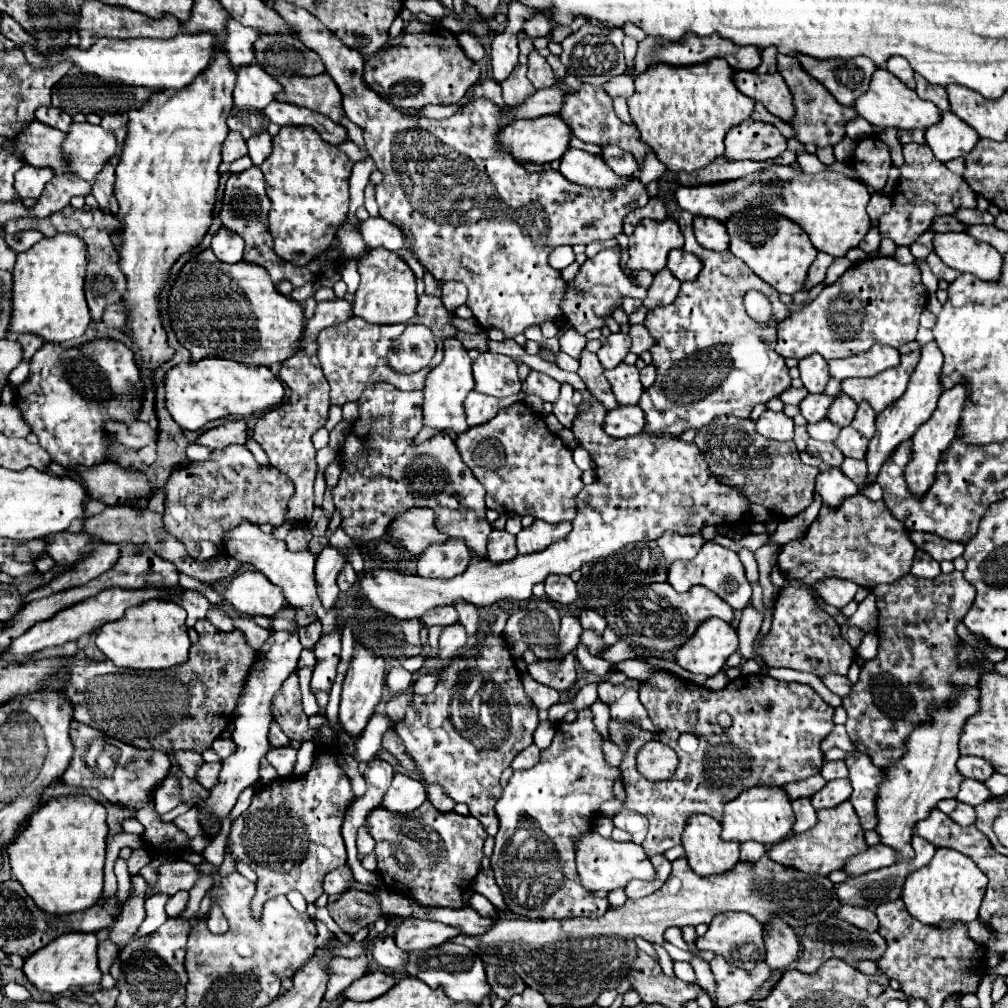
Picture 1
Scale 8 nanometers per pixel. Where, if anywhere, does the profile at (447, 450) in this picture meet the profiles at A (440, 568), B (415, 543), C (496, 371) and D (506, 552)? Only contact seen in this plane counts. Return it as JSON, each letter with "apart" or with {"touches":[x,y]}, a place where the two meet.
{"A":{"touches":[465,544]},"B":{"touches":[421,506]},"C":"apart","D":{"touches":[486,543]}}

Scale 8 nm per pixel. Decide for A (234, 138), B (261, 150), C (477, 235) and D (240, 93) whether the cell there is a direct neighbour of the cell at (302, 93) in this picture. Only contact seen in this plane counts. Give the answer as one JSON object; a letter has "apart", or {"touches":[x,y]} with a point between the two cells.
{"A":"apart","B":"apart","C":{"touches":[339,90]},"D":{"touches":[281,90]}}

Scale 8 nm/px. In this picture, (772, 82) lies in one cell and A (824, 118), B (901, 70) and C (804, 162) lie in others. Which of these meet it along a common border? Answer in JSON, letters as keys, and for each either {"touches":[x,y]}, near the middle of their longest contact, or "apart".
{"A":{"touches":[790,93]},"B":"apart","C":"apart"}

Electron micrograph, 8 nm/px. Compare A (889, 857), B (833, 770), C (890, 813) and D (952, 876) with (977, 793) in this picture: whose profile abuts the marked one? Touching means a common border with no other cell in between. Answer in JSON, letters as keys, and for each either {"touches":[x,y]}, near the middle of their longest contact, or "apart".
{"A":"apart","B":"apart","C":{"touches":[959,788]},"D":"apart"}

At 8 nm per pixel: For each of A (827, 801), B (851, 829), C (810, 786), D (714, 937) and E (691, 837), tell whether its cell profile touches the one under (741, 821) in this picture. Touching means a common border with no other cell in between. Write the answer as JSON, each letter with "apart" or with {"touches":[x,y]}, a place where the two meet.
{"A":"apart","B":{"touches":[781,840]},"C":{"touches":[786,794]},"D":"apart","E":{"touches":[724,839]}}

